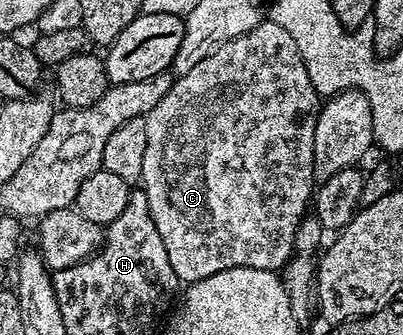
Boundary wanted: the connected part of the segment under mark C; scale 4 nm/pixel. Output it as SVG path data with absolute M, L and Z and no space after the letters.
M262 21L255 25L243 37L235 37L215 53L203 57L195 69L186 75L174 78L163 101L156 103L145 116L147 125L147 147L143 158L140 190L147 193L147 205L151 205L151 221L155 221L155 229L159 229L159 237L163 237L163 246L167 249L167 257L171 260L171 269L182 284L199 282L212 274L236 267L280 272L294 254L296 230L301 219L311 207L315 195L313 178L313 158L315 157L315 125L317 115L323 104L322 96L317 94L311 77L307 75L307 65L303 65L303 57L299 53L299 45L295 45L295 37L283 29L283 25L272 21Z

